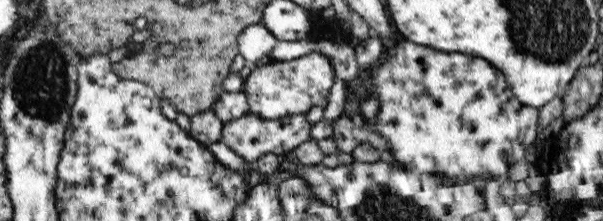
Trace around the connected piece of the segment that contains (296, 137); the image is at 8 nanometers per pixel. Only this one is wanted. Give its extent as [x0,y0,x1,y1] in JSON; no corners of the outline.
[220,112,313,163]

